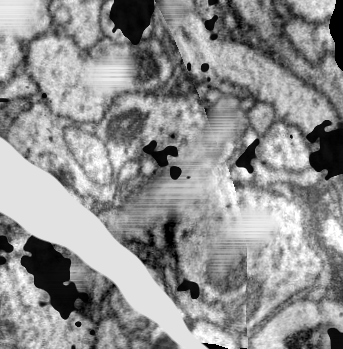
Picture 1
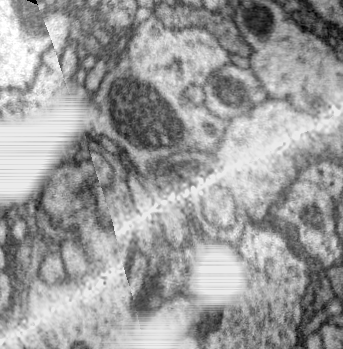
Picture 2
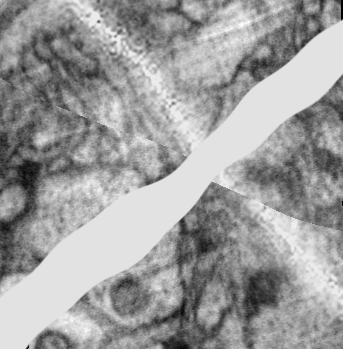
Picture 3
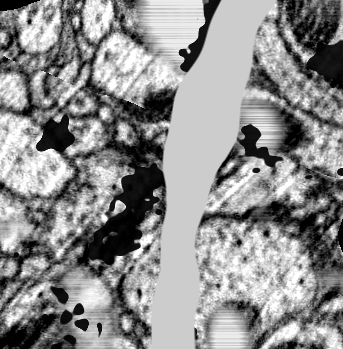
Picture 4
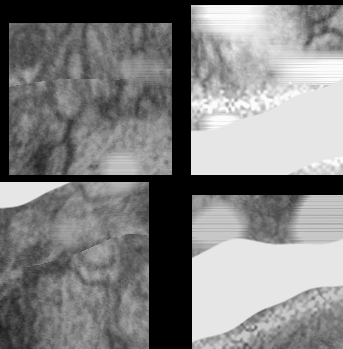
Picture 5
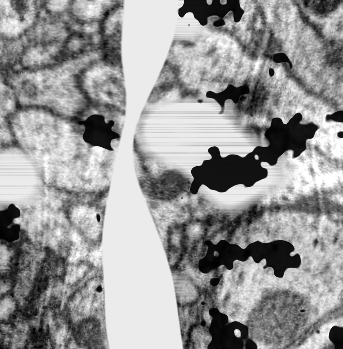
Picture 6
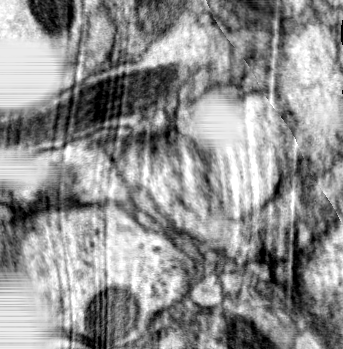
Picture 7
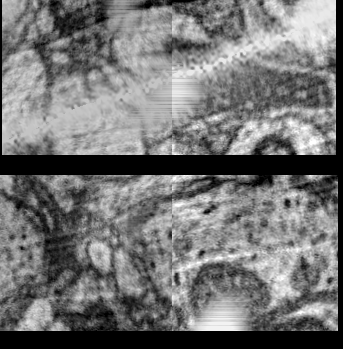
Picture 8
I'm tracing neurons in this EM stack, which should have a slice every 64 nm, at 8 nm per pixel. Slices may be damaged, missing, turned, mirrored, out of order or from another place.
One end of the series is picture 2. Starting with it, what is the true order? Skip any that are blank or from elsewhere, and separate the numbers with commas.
2, 5, 3, 1, 6, 4, 7, 8

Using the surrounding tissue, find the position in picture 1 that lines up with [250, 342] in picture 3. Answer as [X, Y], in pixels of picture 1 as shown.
[90, 342]

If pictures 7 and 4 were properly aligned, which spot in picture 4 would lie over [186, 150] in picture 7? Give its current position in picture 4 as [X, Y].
[101, 162]

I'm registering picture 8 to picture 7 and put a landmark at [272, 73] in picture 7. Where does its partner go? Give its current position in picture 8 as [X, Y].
[55, 96]

